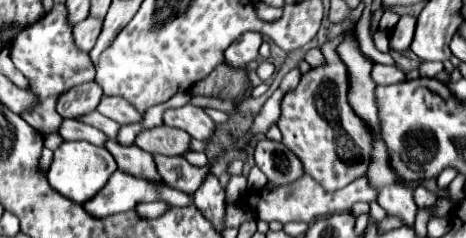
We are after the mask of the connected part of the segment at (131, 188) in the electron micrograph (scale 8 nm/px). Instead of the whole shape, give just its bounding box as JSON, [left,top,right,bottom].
[84,170,194,218]

